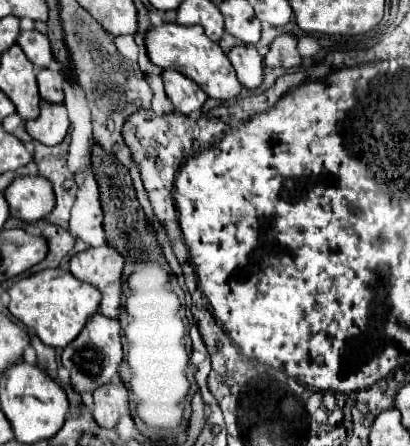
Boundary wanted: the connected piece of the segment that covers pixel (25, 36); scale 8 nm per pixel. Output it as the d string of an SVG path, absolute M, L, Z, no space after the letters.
M25 30L17 38L17 44L23 48L29 62L35 64L37 68L49 68L51 66L53 52L51 52L51 42L45 34L41 34L37 30Z

